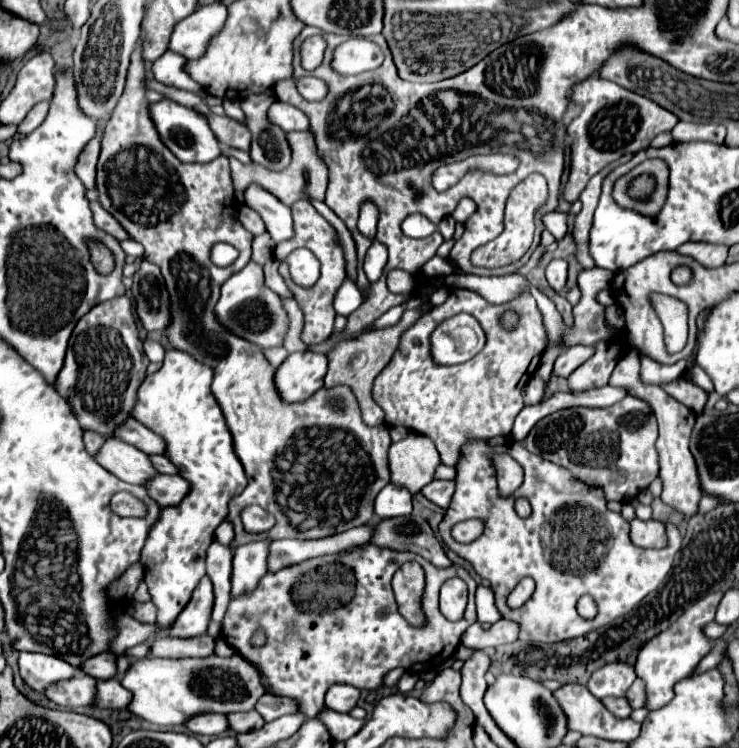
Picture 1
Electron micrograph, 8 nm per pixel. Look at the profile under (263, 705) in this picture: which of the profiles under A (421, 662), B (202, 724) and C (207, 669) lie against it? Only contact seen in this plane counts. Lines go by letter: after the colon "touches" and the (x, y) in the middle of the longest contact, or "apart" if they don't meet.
A: touches (287, 697)
B: apart
C: touches (257, 700)

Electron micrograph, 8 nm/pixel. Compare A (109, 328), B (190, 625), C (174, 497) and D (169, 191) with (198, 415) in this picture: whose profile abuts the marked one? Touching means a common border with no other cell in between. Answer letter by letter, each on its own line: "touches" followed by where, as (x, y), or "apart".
A: touches (137, 396)
B: touches (187, 603)
C: touches (183, 496)
D: touches (225, 422)

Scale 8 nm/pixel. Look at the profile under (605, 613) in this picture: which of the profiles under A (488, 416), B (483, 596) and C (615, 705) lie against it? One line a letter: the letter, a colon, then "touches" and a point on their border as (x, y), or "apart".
A: touches (465, 444)
B: touches (495, 601)
C: apart

